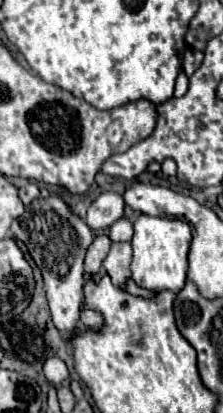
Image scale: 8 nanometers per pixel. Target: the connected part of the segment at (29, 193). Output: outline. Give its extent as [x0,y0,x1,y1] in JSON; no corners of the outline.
[18,184,40,206]

